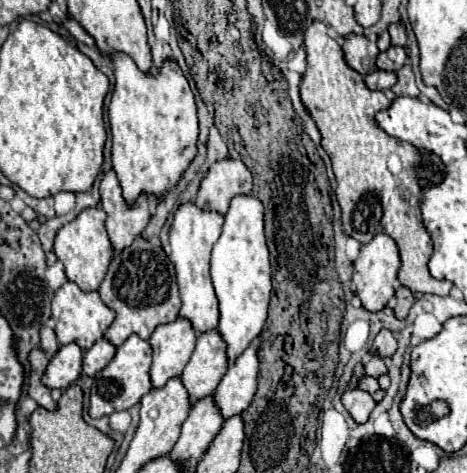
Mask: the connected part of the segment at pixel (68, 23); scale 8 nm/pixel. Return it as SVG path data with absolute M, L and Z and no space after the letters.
M64 18L62 26L64 26L64 28L66 28L66 30L68 30L68 32L78 40L78 42L84 42L84 44L90 46L90 48L94 46L94 40L92 40L84 30L82 30L82 26L80 26L76 20L72 20L72 18Z

